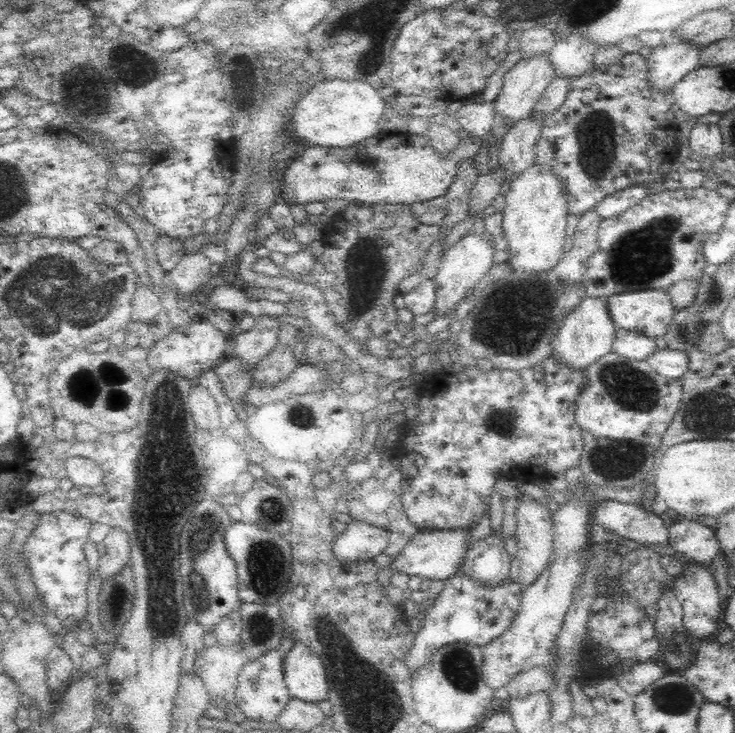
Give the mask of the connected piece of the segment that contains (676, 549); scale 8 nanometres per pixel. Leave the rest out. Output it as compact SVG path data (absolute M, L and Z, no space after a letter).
M672 515L668 520L668 526L670 532L669 551L679 555L685 562L702 563L708 566L709 562L714 560L719 553L719 541L711 522L701 518Z

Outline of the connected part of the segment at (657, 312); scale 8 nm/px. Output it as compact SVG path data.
M666 290L622 292L607 297L607 307L615 330L635 330L651 339L666 334L675 308Z

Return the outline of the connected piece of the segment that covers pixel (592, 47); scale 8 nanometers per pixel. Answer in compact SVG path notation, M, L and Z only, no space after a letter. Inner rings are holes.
M581 35L556 36L556 40L556 45L549 53L549 61L553 64L555 76L571 81L572 78L590 71L598 45Z

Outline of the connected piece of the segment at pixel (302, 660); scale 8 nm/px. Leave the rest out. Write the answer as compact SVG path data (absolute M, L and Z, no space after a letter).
M296 642L284 658L284 678L291 698L318 703L330 695L322 659L301 642Z

